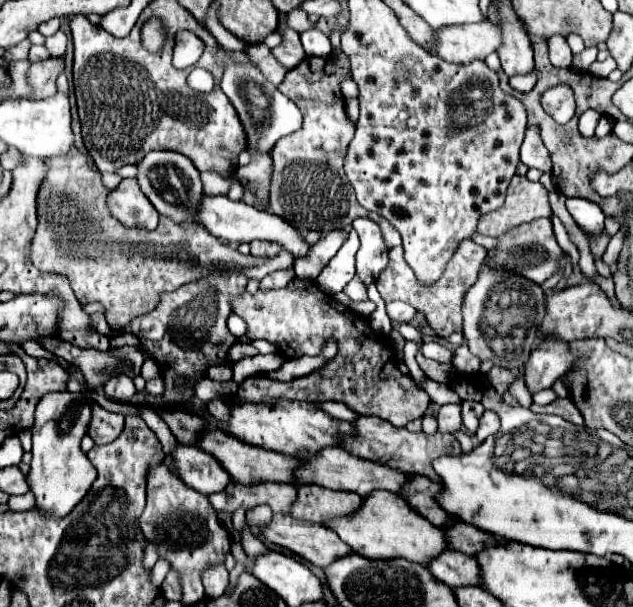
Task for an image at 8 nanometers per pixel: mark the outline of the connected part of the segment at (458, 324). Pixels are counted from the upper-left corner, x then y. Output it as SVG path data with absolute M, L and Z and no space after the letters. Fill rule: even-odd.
M464 241L460 249L454 253L450 265L446 267L446 273L438 283L432 285L432 289L424 289L424 285L418 285L418 279L414 277L414 271L408 267L404 261L404 251L402 247L394 247L390 251L390 265L378 277L376 289L382 295L384 301L404 301L412 305L416 311L422 311L426 319L430 321L430 327L436 331L440 337L448 337L452 333L462 333L462 297L466 293L466 287L470 287L478 279L478 271L486 259L488 251L474 241Z

